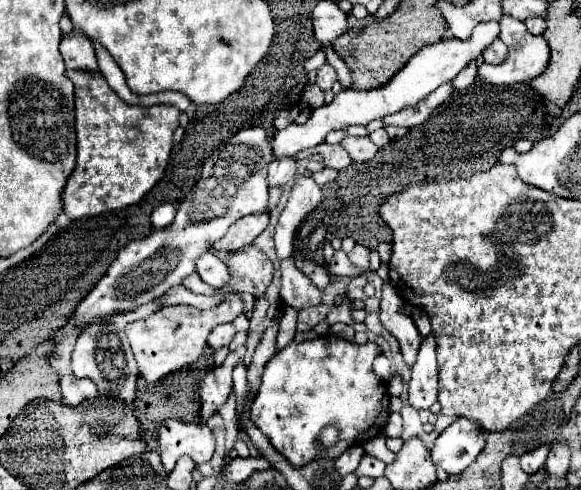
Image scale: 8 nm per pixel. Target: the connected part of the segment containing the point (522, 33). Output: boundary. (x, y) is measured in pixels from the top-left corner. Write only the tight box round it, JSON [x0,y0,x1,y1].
[475,16,549,86]

